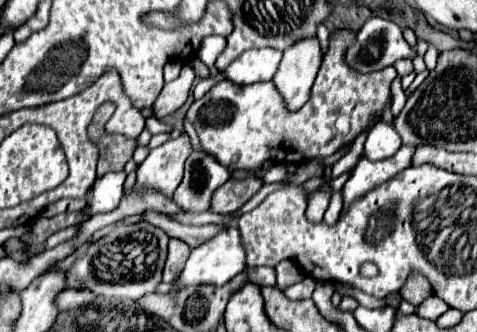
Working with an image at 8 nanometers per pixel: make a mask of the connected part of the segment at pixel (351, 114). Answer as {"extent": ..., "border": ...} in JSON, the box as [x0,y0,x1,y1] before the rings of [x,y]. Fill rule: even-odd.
{"extent":[187,29,397,169],"border":[[[337,29],[329,35],[329,47],[321,65],[321,71],[317,75],[317,81],[311,91],[311,99],[297,111],[289,111],[285,107],[285,99],[273,85],[273,81],[261,81],[251,85],[237,85],[229,79],[217,81],[205,97],[191,103],[187,111],[187,121],[193,123],[201,149],[215,155],[221,165],[227,169],[259,169],[265,161],[273,163],[305,163],[309,159],[325,159],[331,157],[337,149],[351,143],[371,121],[373,115],[381,115],[385,109],[385,103],[391,95],[391,83],[397,77],[397,71],[393,65],[373,71],[373,73],[359,73],[357,69],[349,67],[345,61],[345,51],[349,45],[355,43],[355,31],[353,29]],[[345,119],[345,127],[339,125],[339,121]]]}

